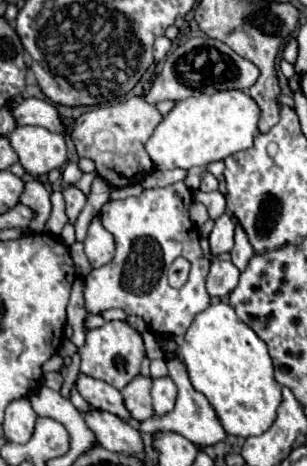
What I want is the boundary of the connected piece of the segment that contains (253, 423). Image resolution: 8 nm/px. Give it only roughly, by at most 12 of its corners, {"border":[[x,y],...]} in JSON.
{"border":[[230,303],[178,355],[230,435],[262,435],[282,395],[268,347]]}

